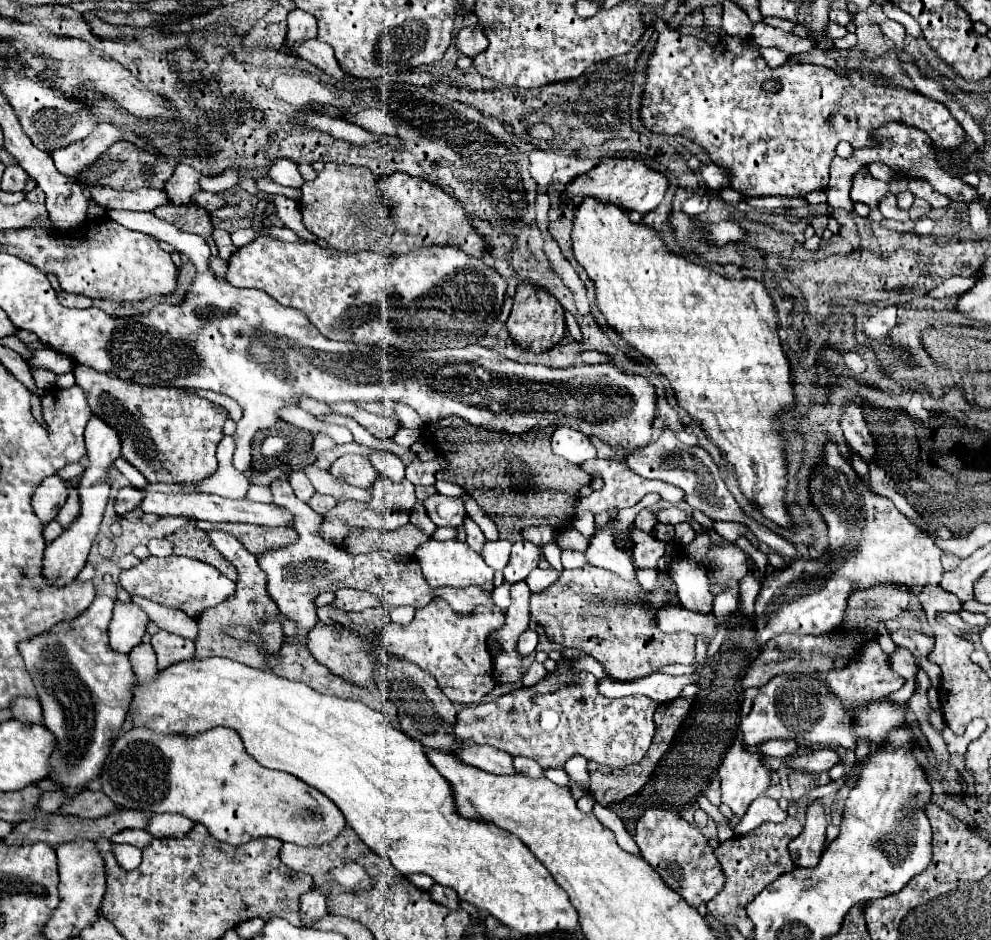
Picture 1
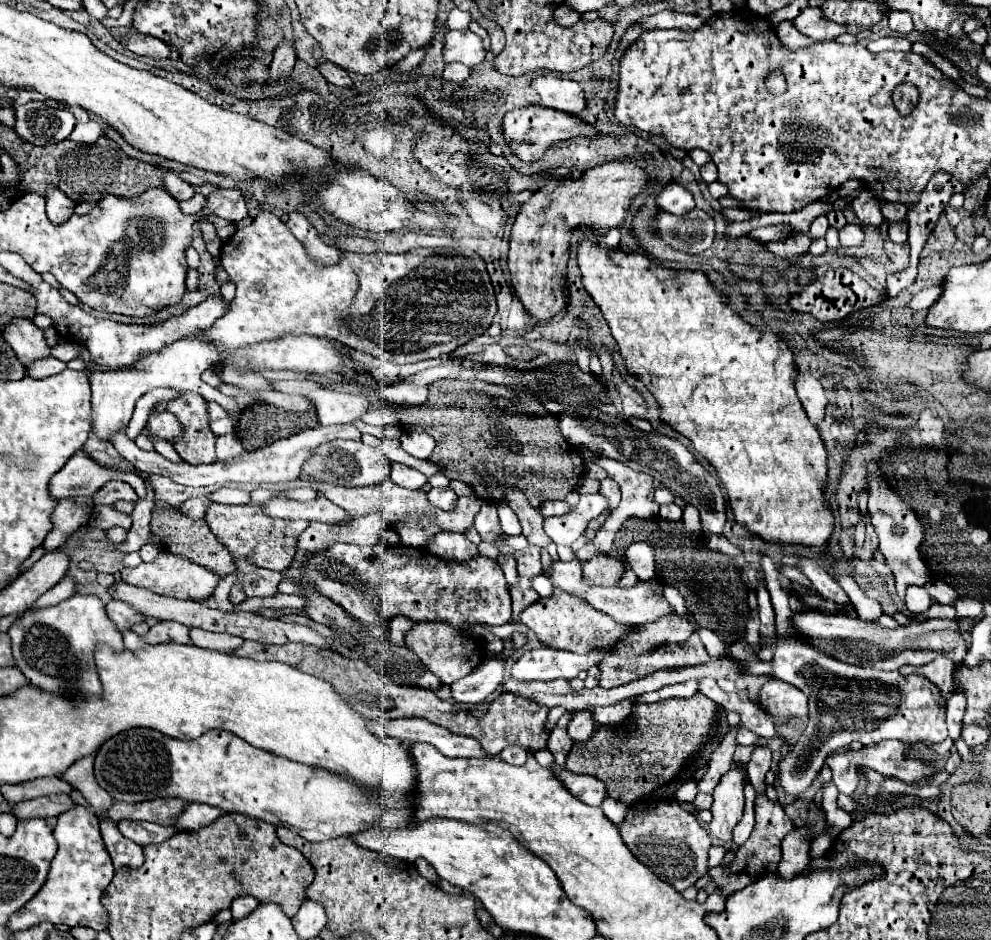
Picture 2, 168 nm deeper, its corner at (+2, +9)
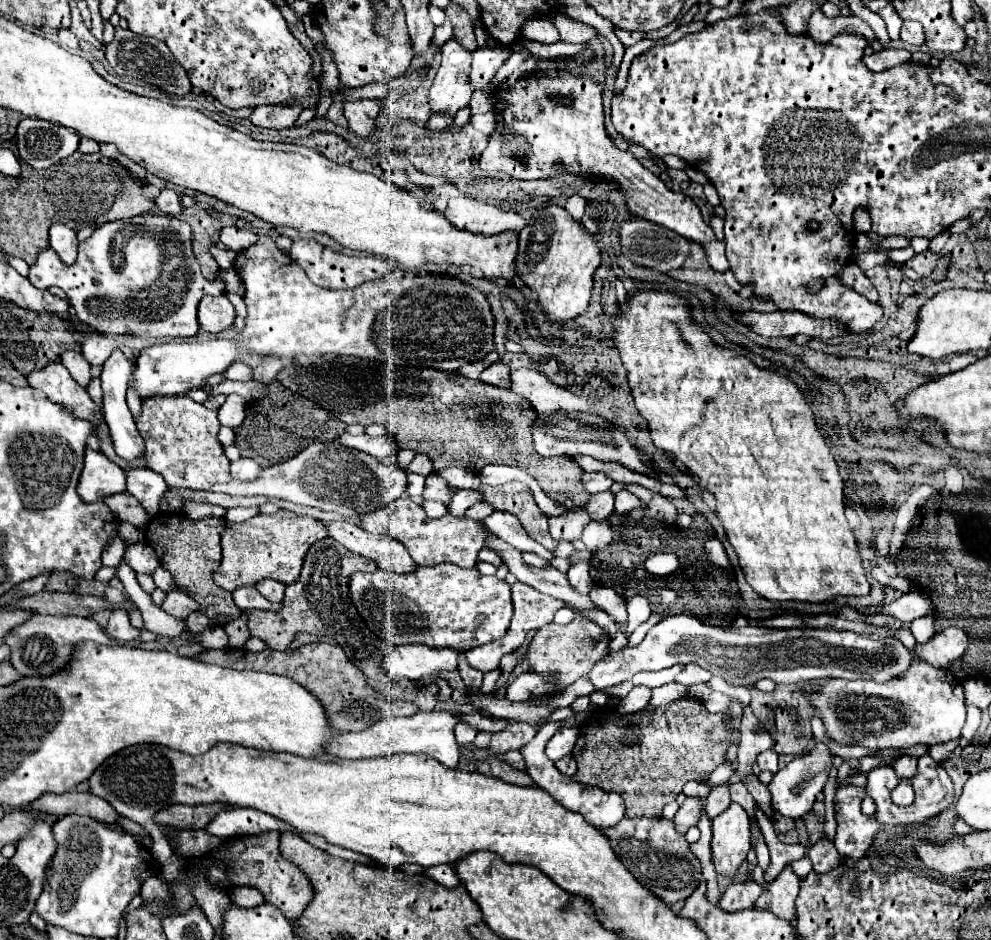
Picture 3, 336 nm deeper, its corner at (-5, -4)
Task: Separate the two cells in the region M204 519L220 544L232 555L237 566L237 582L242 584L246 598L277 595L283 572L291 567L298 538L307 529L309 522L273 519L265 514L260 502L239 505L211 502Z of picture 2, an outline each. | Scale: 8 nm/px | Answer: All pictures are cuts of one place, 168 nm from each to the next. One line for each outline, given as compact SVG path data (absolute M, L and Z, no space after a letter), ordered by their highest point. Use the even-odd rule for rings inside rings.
M211 502L204 519L220 544L230 552L235 563L244 559L258 568L278 572L285 572L291 567L298 538L309 525L309 522L303 520L273 519L265 514L260 502L239 505Z
M239 560L237 582L242 584L244 594L248 597L265 597L277 595L278 585L283 579L283 572L258 568L247 560Z

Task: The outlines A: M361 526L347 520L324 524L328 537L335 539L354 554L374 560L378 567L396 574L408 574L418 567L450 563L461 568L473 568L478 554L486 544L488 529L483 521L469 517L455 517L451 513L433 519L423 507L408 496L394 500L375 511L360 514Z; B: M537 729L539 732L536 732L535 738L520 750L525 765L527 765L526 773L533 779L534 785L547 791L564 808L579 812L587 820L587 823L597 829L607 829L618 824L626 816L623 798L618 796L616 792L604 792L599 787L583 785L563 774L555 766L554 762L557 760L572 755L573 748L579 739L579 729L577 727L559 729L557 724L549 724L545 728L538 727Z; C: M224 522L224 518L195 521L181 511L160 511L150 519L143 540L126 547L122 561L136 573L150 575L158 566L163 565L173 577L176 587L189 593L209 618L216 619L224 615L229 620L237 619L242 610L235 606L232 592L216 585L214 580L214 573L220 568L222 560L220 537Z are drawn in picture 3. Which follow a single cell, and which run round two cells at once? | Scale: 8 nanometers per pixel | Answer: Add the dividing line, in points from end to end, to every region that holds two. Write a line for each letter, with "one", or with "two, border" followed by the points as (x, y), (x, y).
A: two, border (360, 527), (370, 533), (382, 533), (394, 537), (406, 549), (410, 558), (418, 566)
B: two, border (559, 729), (548, 740), (545, 747), (545, 754), (553, 762)
C: two, border (142, 540), (154, 552), (160, 564)

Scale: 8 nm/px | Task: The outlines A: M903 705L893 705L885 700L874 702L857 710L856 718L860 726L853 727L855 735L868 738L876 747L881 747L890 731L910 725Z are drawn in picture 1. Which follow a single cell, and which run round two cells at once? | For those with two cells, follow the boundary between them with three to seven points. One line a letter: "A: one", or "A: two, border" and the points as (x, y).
A: one

